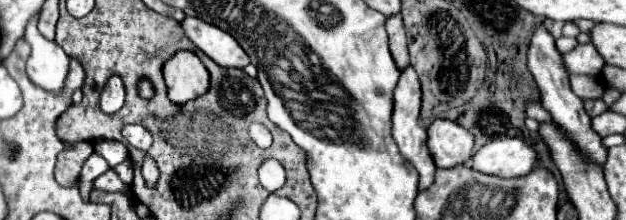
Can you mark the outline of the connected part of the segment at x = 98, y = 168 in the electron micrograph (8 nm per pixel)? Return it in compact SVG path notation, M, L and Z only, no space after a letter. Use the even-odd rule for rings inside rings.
M93 152L87 158L87 162L83 166L83 172L81 172L81 180L79 180L79 184L81 184L81 198L85 202L89 202L89 194L93 190L93 180L99 178L101 174L105 174L107 170L109 170L109 164L107 164L107 160L101 154Z

